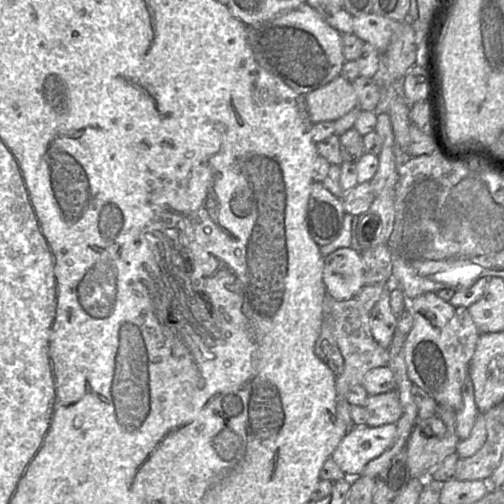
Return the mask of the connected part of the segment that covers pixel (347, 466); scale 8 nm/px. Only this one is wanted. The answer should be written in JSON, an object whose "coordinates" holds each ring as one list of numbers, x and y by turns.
{"coordinates":[[396,423,384,424,377,427,359,425,351,428,337,445,331,458,349,478,362,475,365,466,373,459,380,456,392,443,397,432]]}

